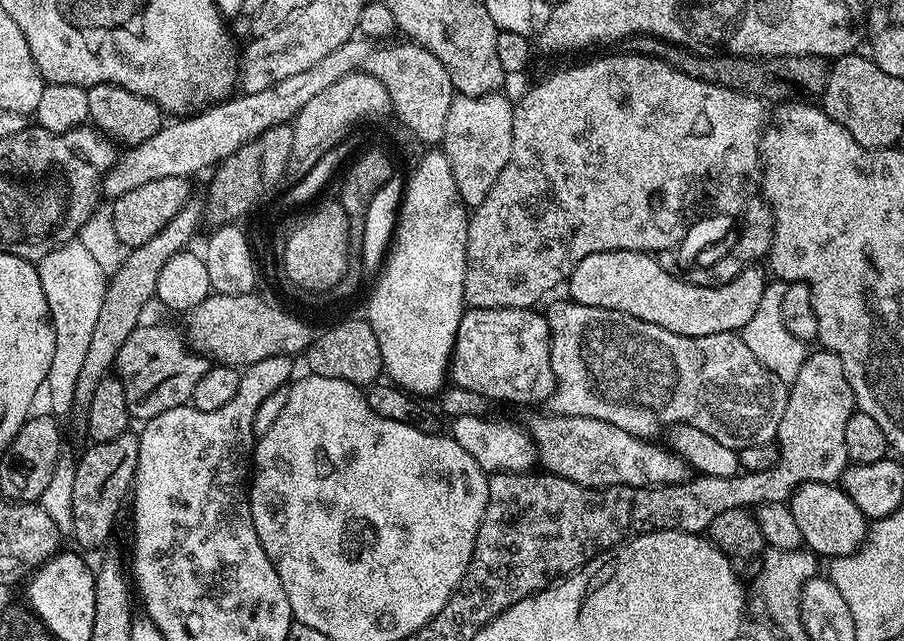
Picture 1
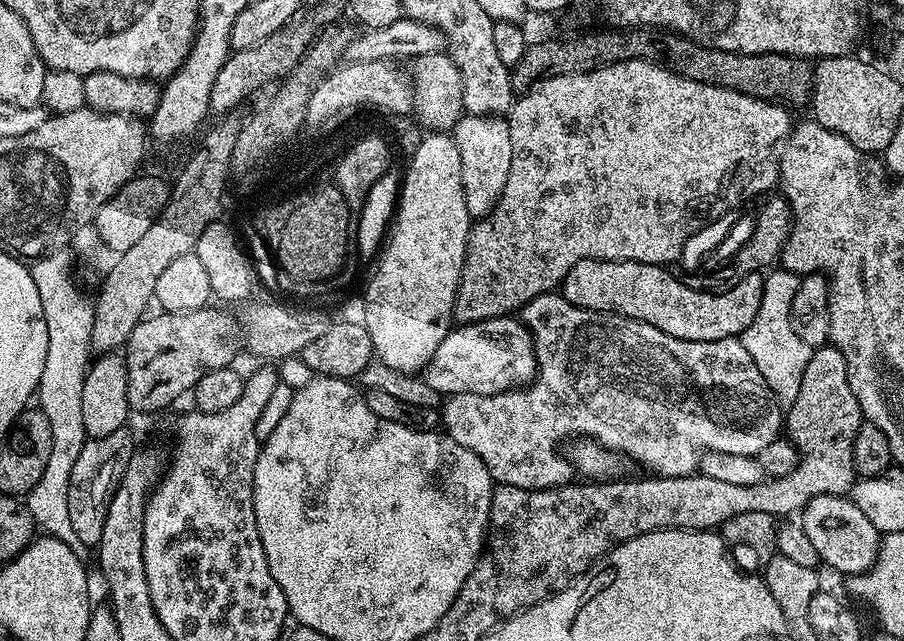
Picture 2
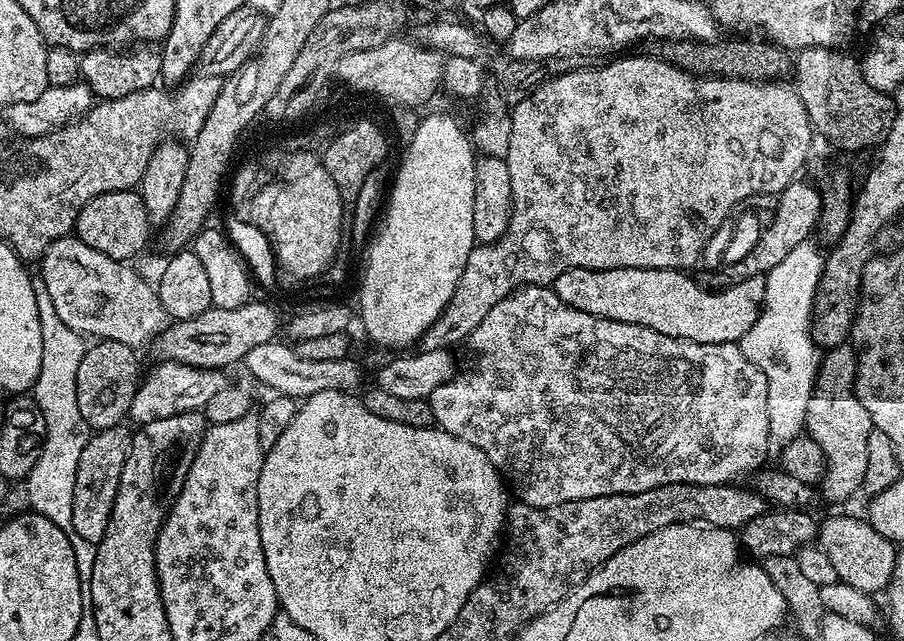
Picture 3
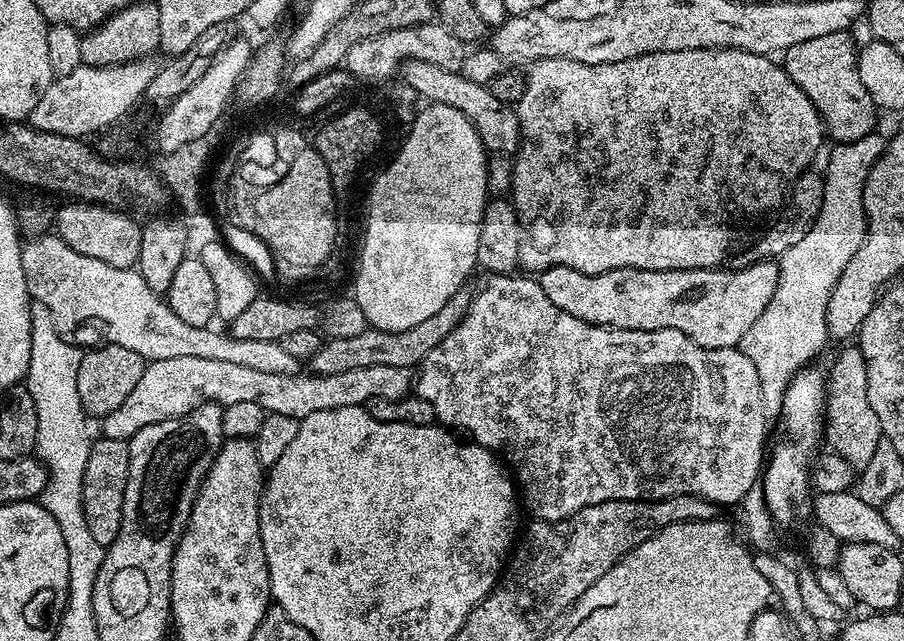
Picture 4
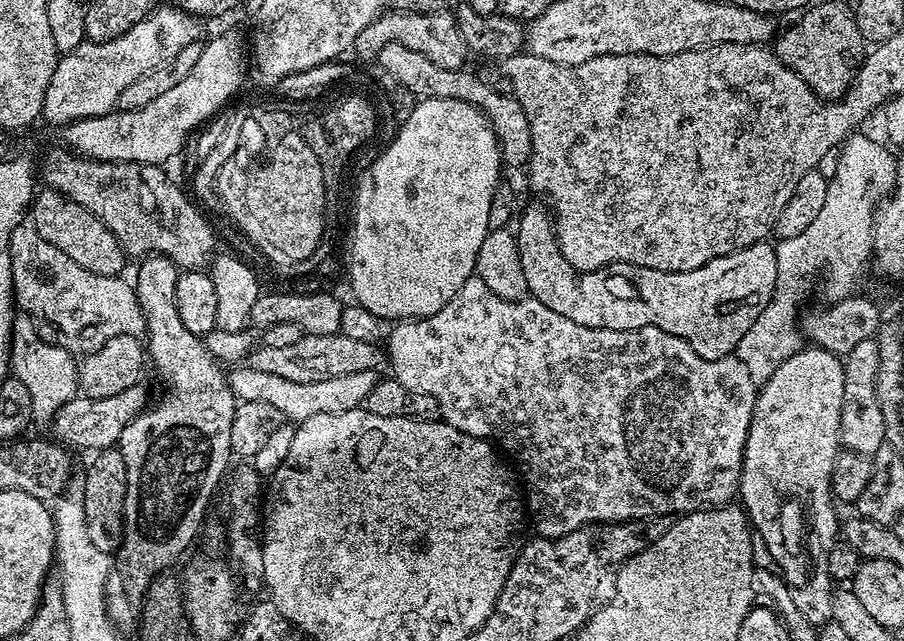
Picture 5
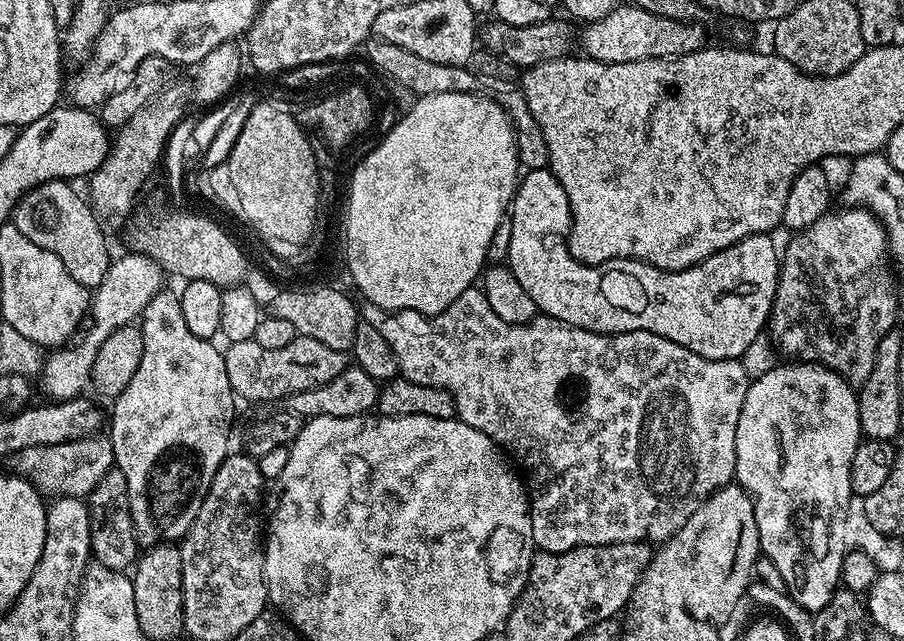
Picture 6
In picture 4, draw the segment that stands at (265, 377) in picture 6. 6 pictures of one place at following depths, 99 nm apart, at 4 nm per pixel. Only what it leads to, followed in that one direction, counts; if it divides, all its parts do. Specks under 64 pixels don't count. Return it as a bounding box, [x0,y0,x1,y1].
[311,290,470,376]

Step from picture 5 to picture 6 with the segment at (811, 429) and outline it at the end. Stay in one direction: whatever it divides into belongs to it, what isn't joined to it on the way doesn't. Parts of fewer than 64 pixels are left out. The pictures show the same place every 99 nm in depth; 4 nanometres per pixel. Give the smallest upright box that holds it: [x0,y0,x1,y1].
[734,362,861,614]

